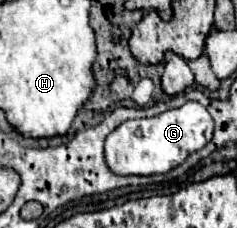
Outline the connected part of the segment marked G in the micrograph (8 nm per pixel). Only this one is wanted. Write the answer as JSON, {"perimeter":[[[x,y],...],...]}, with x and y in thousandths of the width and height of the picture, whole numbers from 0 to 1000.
{"perimeter":[[[840,447],[705,482],[646,518],[536,526],[443,614],[443,702],[485,763],[696,763],[755,728],[797,675],[848,658],[899,596],[899,518]]]}

